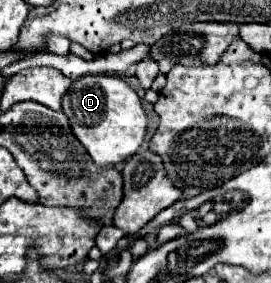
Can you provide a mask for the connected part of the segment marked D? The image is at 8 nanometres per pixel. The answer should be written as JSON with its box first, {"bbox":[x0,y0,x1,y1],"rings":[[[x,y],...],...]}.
{"bbox":[63,74,149,166],"rings":[[[89,74],[75,80],[63,98],[63,112],[97,166],[127,162],[143,144],[149,122],[137,92],[121,78],[105,74]]]}

